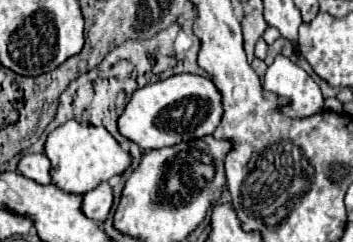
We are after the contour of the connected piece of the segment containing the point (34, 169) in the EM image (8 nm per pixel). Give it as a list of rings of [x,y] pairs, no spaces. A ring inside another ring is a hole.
[[[23,154],[19,172],[37,184],[51,184],[51,162],[45,154]]]

